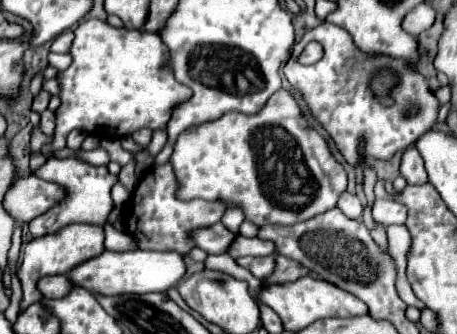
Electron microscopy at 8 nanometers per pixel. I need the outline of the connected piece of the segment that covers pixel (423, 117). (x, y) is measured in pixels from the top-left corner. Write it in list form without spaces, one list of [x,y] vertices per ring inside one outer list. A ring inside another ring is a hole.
[[[322,22],[318,28],[306,32],[302,40],[294,44],[290,62],[286,62],[286,66],[282,68],[292,88],[296,88],[302,94],[310,116],[318,122],[320,128],[328,132],[328,136],[334,140],[344,160],[352,166],[356,166],[360,160],[366,160],[366,158],[390,160],[396,152],[404,152],[428,128],[434,126],[434,120],[438,114],[438,100],[428,90],[428,84],[418,70],[406,70],[404,74],[400,74],[402,76],[400,86],[392,94],[394,104],[384,108],[368,90],[370,74],[382,68],[380,64],[384,62],[390,62],[392,66],[400,64],[400,68],[406,70],[406,62],[398,62],[398,58],[386,58],[386,54],[378,54],[378,58],[370,58],[368,54],[362,54],[354,46],[346,30],[330,22]],[[312,40],[322,44],[324,58],[312,66],[304,66],[298,62],[298,56],[302,54],[304,46]],[[410,104],[416,104],[420,112],[414,116],[408,116],[406,108]],[[360,140],[362,140],[362,152],[360,152]]]

